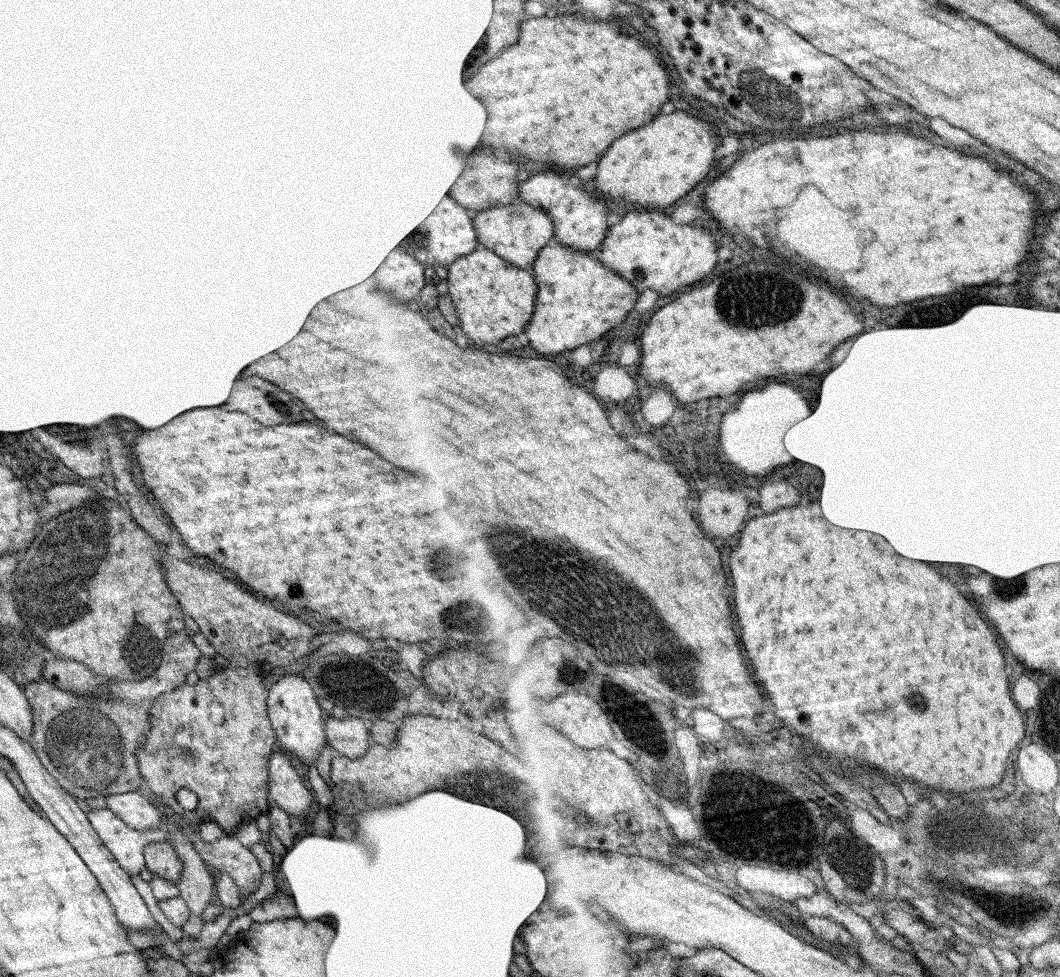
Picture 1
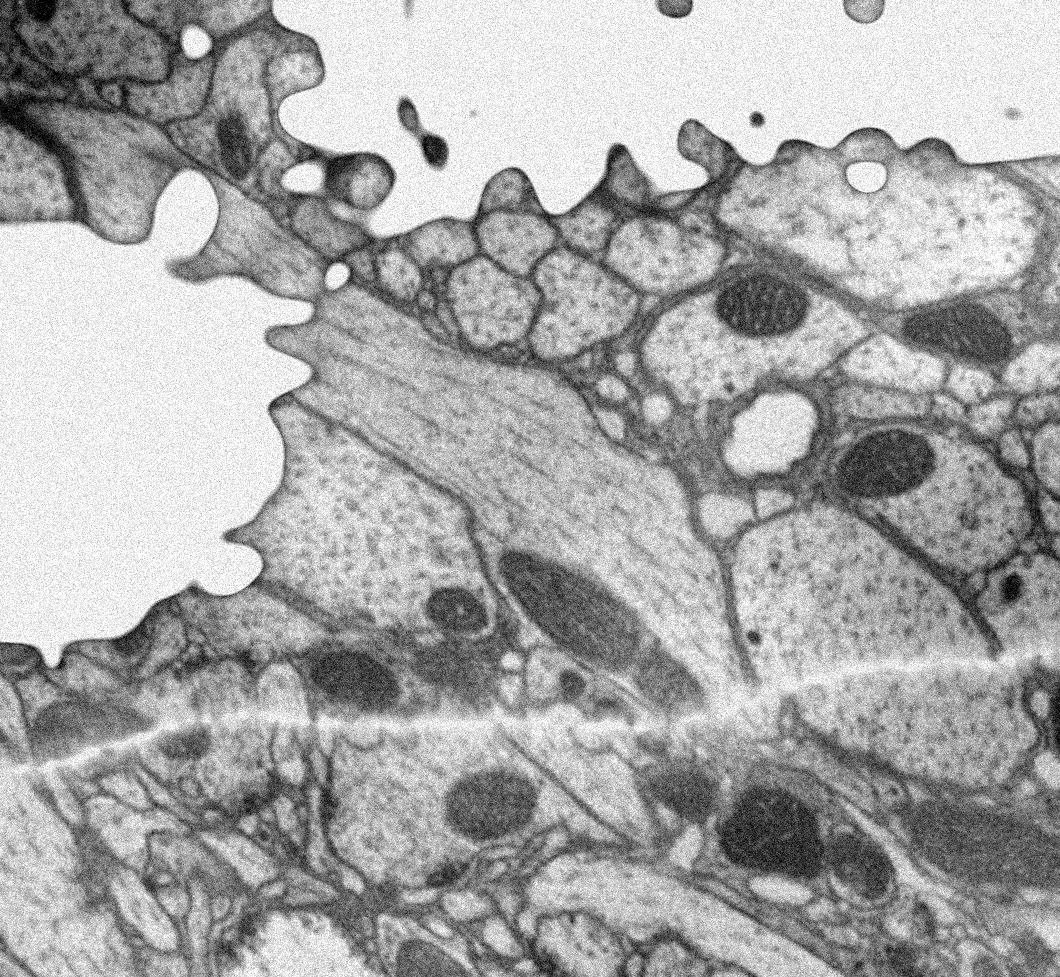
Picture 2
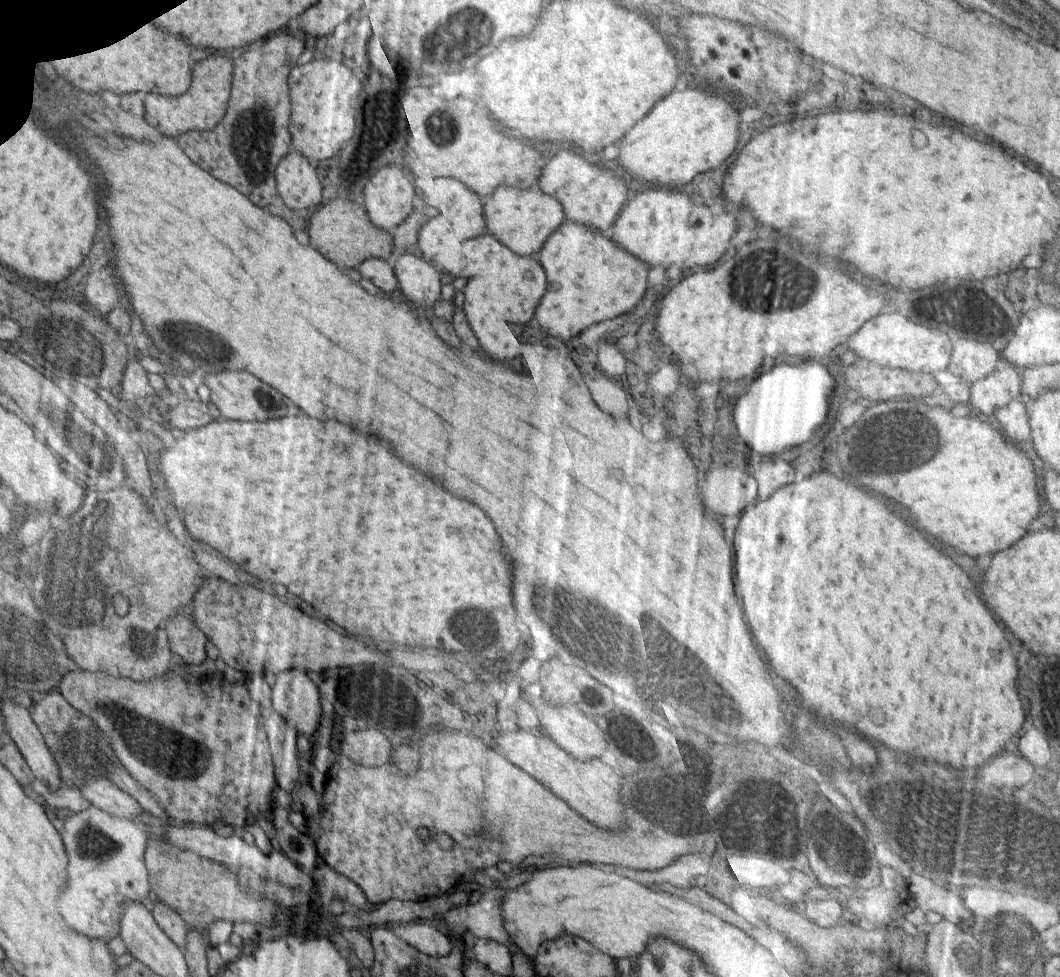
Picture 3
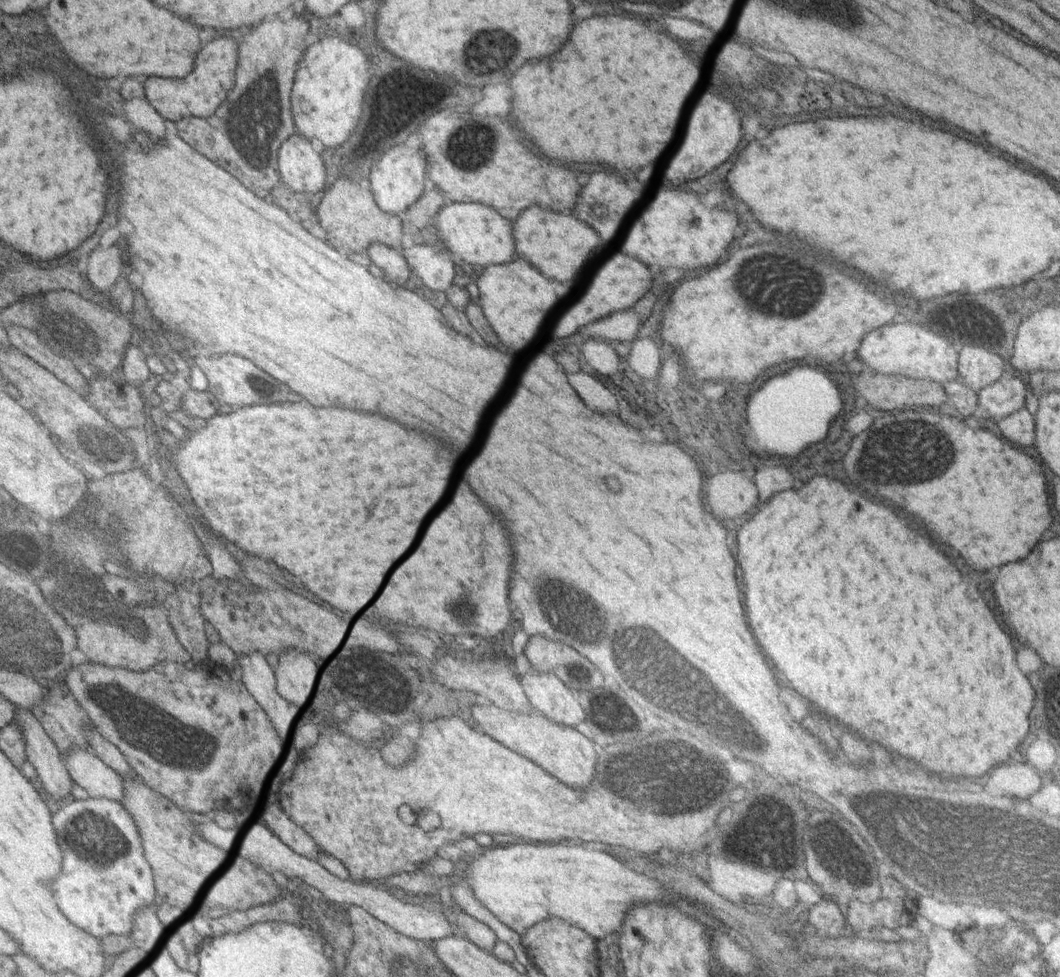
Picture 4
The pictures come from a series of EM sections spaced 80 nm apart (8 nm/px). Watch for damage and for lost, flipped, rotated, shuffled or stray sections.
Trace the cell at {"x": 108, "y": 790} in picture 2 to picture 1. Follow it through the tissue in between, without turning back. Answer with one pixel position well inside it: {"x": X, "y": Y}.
{"x": 131, "y": 808}

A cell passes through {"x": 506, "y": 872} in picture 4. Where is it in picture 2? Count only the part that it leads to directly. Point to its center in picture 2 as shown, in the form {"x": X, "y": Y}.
{"x": 630, "y": 901}

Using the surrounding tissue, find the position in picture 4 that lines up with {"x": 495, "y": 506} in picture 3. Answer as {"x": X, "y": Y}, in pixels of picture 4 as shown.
{"x": 471, "y": 479}

